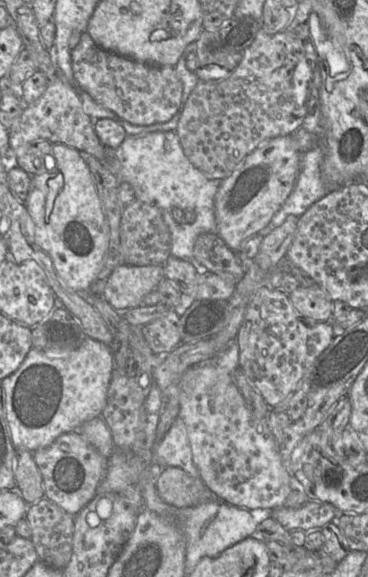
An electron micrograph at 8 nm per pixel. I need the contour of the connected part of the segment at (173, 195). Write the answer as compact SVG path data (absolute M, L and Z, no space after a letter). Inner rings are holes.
M155 131L140 135L127 135L121 145L112 150L113 157L119 163L119 173L115 174L120 182L129 183L137 200L154 204L164 211L165 221L171 234L172 256L187 261L193 261L193 250L197 237L203 233L217 233L215 217L215 197L219 189L219 182L206 177L200 170L192 165L185 156L179 138L175 131ZM178 207L192 210L196 214L193 223L179 223L174 221L167 210Z

